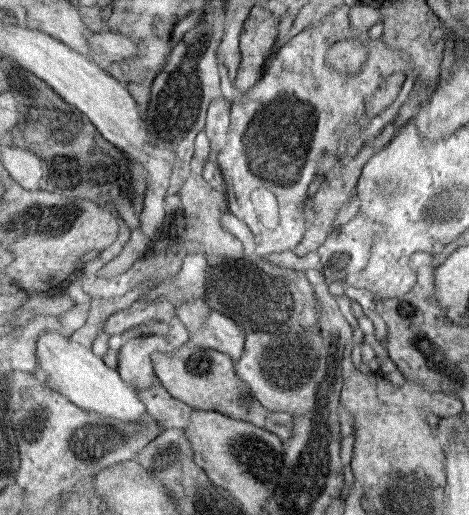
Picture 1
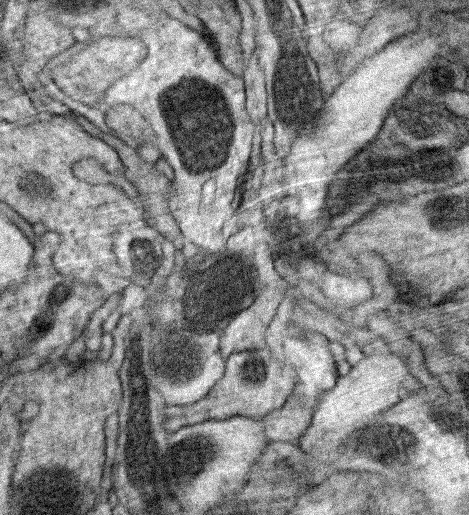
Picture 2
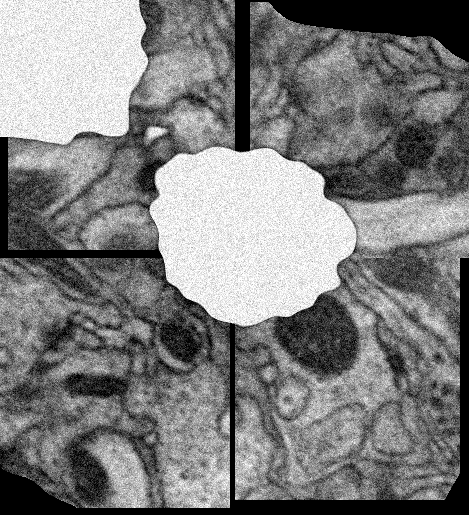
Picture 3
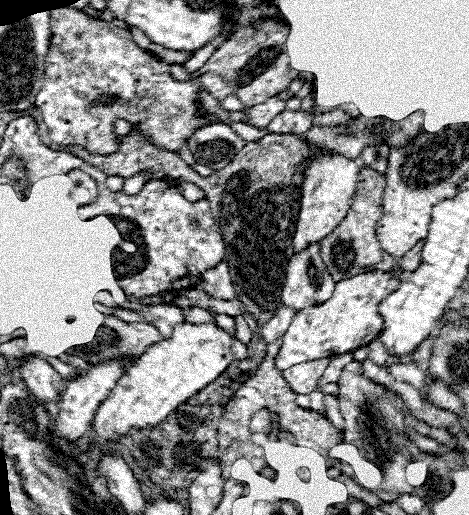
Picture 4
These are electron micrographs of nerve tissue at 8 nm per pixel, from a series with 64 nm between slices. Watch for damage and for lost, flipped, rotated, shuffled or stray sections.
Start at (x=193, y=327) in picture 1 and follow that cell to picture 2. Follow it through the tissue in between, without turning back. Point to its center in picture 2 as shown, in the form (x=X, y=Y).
(x=265, y=307)

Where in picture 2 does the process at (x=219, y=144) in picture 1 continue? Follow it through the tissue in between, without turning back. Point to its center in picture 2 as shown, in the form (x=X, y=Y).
(x=255, y=99)

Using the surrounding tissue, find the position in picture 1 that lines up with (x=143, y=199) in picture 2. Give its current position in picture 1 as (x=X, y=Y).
(x=341, y=214)

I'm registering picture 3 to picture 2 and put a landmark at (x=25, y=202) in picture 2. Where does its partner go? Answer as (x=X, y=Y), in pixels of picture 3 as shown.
(x=169, y=465)

